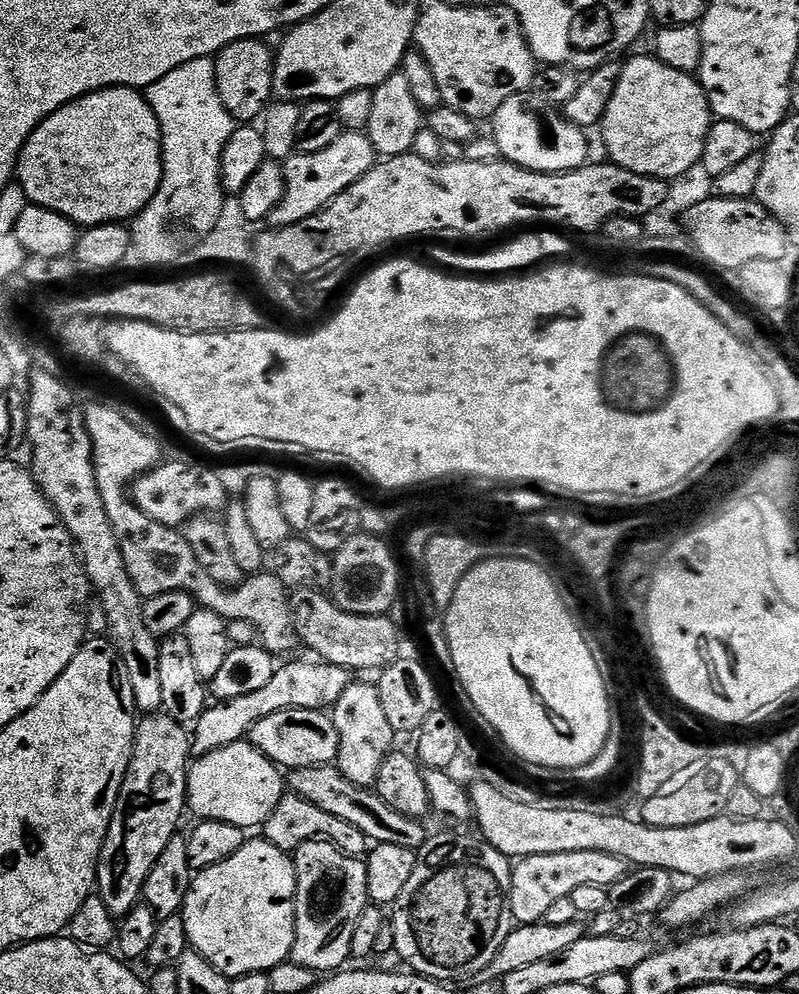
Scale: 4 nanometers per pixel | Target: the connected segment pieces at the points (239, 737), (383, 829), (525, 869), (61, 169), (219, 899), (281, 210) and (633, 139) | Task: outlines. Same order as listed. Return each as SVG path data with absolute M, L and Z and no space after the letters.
M284 664L277 667L274 678L262 686L255 694L246 694L246 698L234 698L213 703L204 709L196 719L192 736L192 751L196 754L213 752L231 744L241 743L259 720L287 708L305 708L306 710L328 710L336 703L342 690L350 683L350 676L343 668L332 664Z
M335 766L323 768L297 768L291 773L290 788L295 795L306 798L306 802L314 802L318 810L326 810L326 814L334 814L362 830L369 841L391 842L394 846L406 846L407 848L419 848L424 844L426 831L420 820L410 818L406 814L398 814L382 802L382 798L375 791L360 788L354 782L350 782Z
M574 850L570 854L534 854L521 856L512 864L510 882L510 910L517 925L539 924L546 910L558 902L558 898L572 897L578 886L602 886L611 888L626 875L626 865L614 854L602 854L602 850Z
M103 88L62 106L33 130L20 151L15 175L29 201L54 210L87 230L100 224L119 224L139 216L158 194L164 173L164 151L160 148L160 127L147 99L134 88Z
M263 838L249 839L238 850L238 854L226 858L226 862L218 862L218 866L204 868L193 875L192 885L188 891L182 915L189 945L201 956L205 956L223 976L235 978L246 974L254 974L255 972L271 972L274 966L285 963L291 957L294 938L296 937L296 866L293 857L287 852L278 850L278 846L274 846L269 840Z
M345 131L338 142L326 146L326 150L317 152L296 152L283 161L286 190L282 194L282 202L267 218L273 229L294 226L294 222L302 222L302 218L310 218L322 211L327 204L342 190L346 190L358 178L362 178L378 162L374 146L364 132Z
M652 54L636 56L628 65L625 63L621 67L614 98L610 98L610 106L606 106L602 129L604 128L604 148L608 151L607 159L634 174L671 182L700 163L702 146L706 146L706 134L713 122L704 87L695 75L674 70Z

